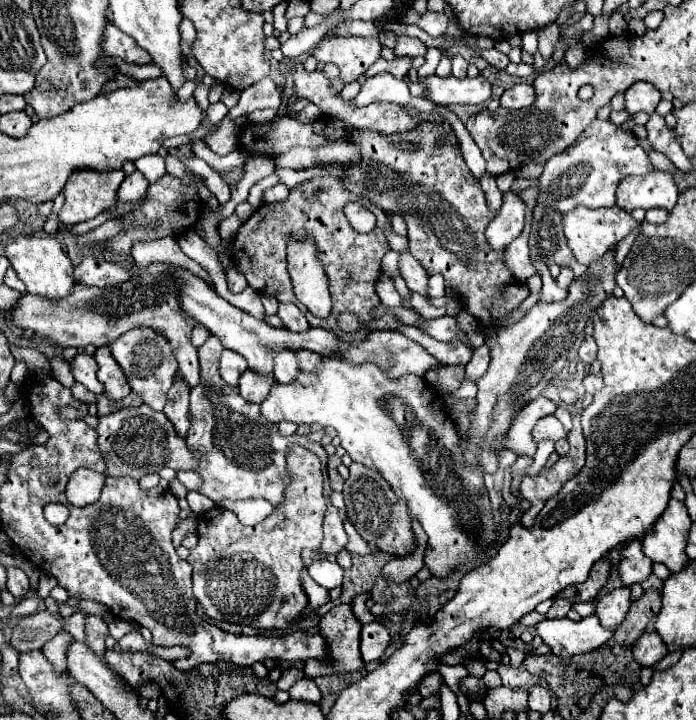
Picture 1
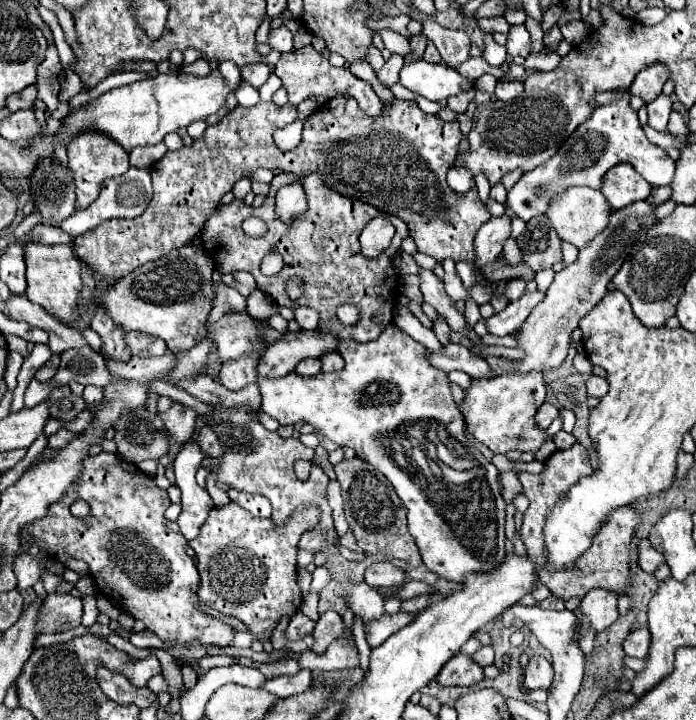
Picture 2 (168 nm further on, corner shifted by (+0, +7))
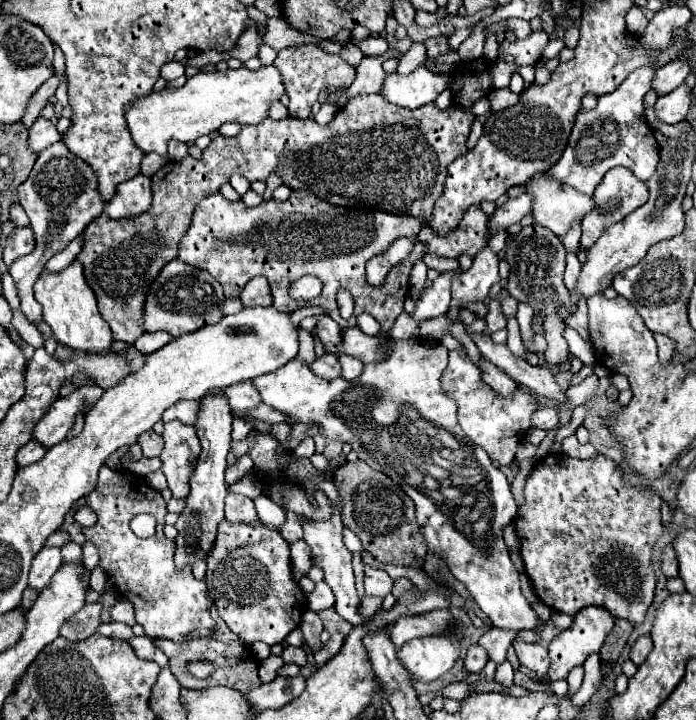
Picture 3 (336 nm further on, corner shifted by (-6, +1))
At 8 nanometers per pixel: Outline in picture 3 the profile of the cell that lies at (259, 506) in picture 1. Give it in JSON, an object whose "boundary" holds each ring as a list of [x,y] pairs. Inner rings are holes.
{"boundary":[[[260,495],[258,499],[254,499],[254,503],[256,503],[256,511],[258,511],[258,517],[262,519],[262,523],[270,529],[280,529],[280,525],[286,521],[284,509],[266,495]]]}

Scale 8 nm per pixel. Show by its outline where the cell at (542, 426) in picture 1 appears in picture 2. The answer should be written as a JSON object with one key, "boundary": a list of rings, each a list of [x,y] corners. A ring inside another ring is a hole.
{"boundary":[[[544,403],[544,405],[538,409],[538,413],[536,413],[536,425],[538,425],[540,429],[548,429],[548,425],[550,425],[556,417],[558,417],[558,409],[556,409],[554,405],[550,405],[550,403]]]}

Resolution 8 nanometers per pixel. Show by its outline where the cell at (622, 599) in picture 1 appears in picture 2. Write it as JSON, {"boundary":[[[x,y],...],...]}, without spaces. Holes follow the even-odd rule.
{"boundary":[[[592,589],[584,595],[580,609],[590,619],[590,625],[596,631],[604,631],[618,619],[616,603],[618,603],[616,593],[608,593],[606,589]]]}

